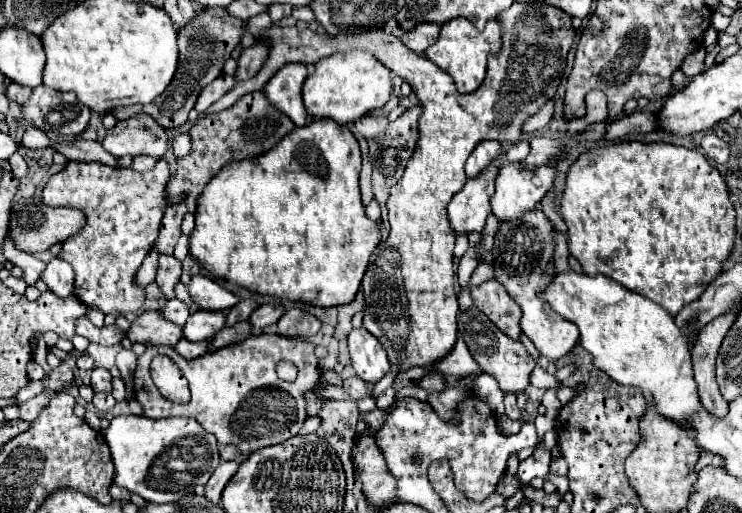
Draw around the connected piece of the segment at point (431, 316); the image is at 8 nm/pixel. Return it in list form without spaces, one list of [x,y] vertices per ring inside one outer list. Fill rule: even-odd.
[[[514,2],[508,10],[498,14],[498,22],[502,26],[502,48],[498,54],[490,54],[486,78],[480,88],[470,94],[460,94],[444,70],[408,50],[400,38],[380,30],[330,36],[324,30],[270,26],[258,38],[270,46],[262,70],[254,78],[238,82],[204,112],[204,116],[218,114],[230,108],[238,98],[262,90],[272,74],[288,62],[316,64],[320,58],[338,50],[366,50],[412,86],[422,106],[418,120],[420,138],[404,176],[390,190],[386,202],[390,236],[376,246],[362,280],[366,300],[364,328],[380,340],[398,372],[410,366],[428,366],[444,358],[456,342],[458,296],[452,270],[456,236],[450,230],[446,206],[468,180],[464,174],[466,158],[482,140],[498,140],[502,144],[522,140],[522,124],[554,98],[566,68],[566,54],[576,36],[572,18],[564,10],[540,2]]]

